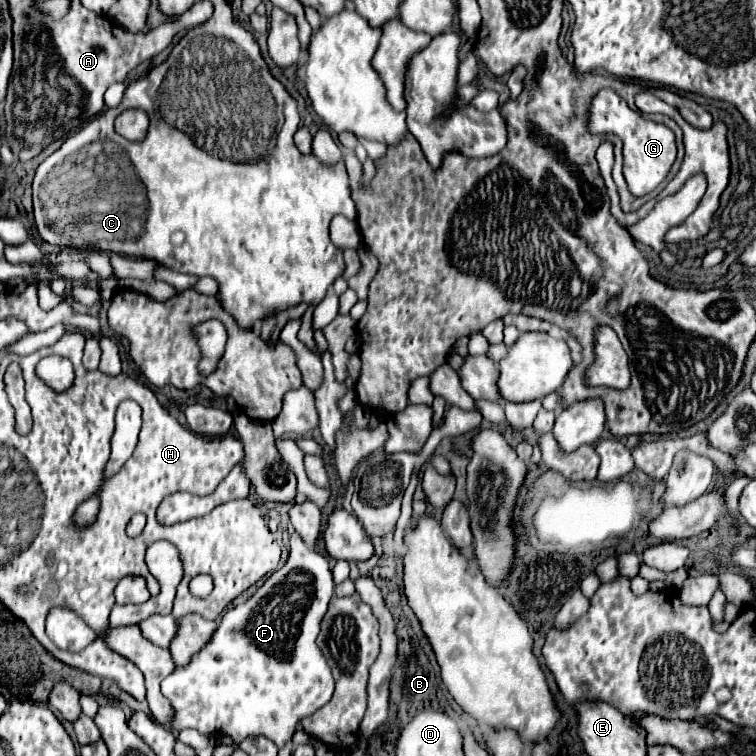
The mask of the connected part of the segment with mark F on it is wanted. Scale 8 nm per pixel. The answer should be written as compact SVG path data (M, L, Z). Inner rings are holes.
M298 533L290 537L290 557L284 567L274 571L266 583L244 603L222 617L212 643L188 667L178 667L162 683L164 695L174 707L172 729L196 729L202 735L224 733L240 743L240 739L252 735L266 735L278 747L284 747L298 723L326 705L334 693L334 677L316 643L320 633L320 621L328 611L328 603L334 597L334 581L328 561L306 547Z

